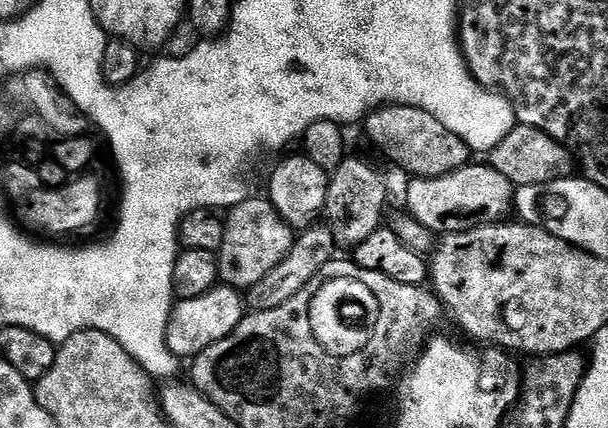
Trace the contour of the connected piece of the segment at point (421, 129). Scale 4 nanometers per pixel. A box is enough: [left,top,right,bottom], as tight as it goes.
[362,104,474,178]

